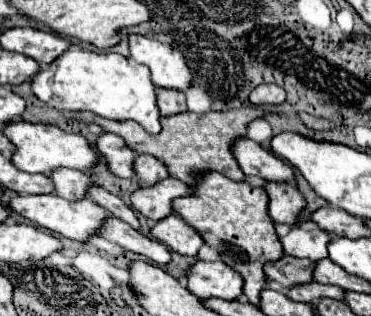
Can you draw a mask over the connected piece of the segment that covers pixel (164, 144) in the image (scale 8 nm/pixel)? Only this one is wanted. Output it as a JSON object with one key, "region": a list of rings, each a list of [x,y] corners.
{"region":[[[248,106],[240,110],[226,110],[226,112],[206,112],[206,114],[194,114],[194,112],[184,112],[184,114],[174,114],[172,118],[162,118],[162,132],[152,136],[148,134],[138,122],[108,122],[106,118],[96,118],[94,114],[74,114],[80,122],[96,122],[100,124],[106,132],[114,132],[122,136],[128,146],[132,146],[134,152],[150,154],[160,158],[168,170],[170,176],[186,182],[188,186],[196,184],[198,174],[204,172],[220,172],[232,180],[246,180],[244,172],[240,170],[238,162],[234,160],[232,154],[232,144],[238,138],[246,136],[246,128],[252,120],[262,118],[264,110],[258,106]]]}

